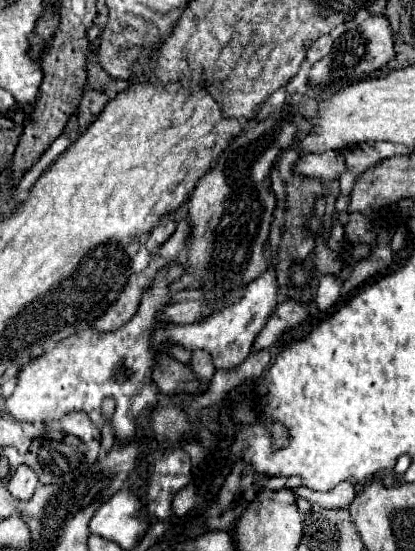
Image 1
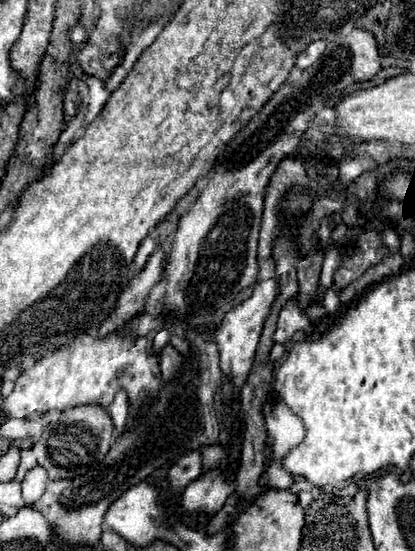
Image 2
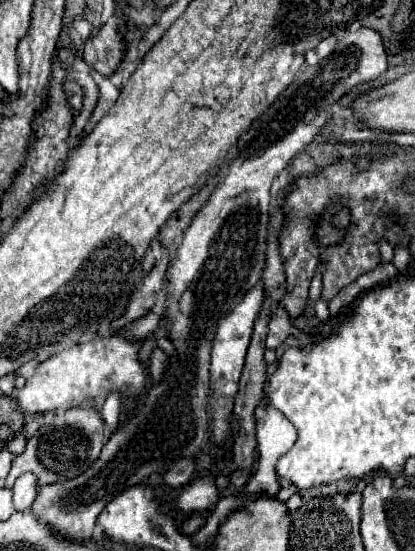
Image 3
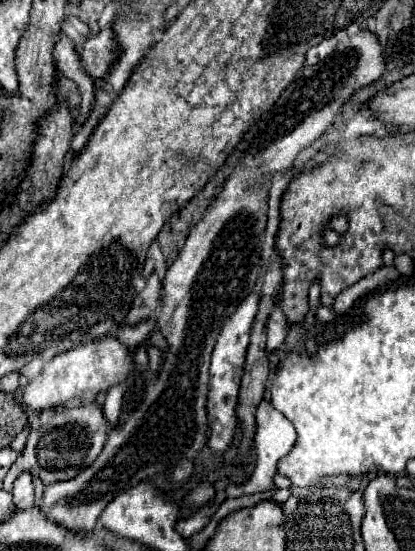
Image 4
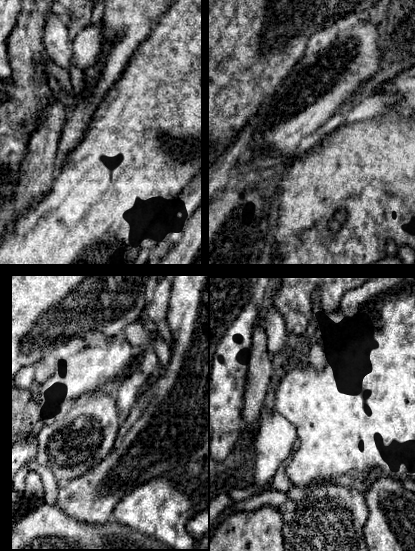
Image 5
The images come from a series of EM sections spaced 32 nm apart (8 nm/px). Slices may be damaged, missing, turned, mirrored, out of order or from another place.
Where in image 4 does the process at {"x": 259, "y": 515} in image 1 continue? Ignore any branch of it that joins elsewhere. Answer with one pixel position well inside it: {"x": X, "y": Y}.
{"x": 250, "y": 544}

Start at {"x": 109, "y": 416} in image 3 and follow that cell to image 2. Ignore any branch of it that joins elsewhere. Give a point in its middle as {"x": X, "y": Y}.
{"x": 119, "y": 409}

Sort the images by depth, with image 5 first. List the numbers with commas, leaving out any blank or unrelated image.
5, 4, 3, 2, 1

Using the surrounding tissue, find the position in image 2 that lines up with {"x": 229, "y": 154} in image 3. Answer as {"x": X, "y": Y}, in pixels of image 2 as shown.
{"x": 220, "y": 159}

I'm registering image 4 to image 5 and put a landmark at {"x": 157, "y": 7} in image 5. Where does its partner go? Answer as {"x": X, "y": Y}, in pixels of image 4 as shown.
{"x": 164, "y": 19}

